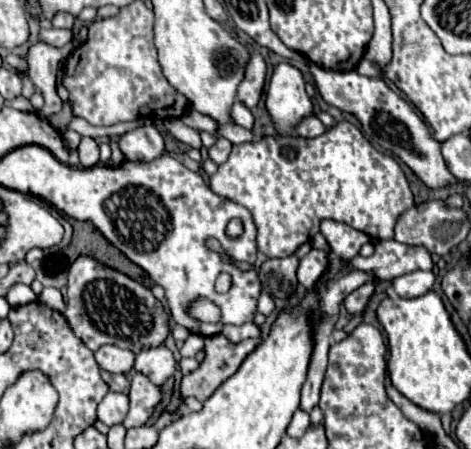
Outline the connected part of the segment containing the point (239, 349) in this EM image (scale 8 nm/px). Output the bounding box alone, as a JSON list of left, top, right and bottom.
[182,335,262,401]

